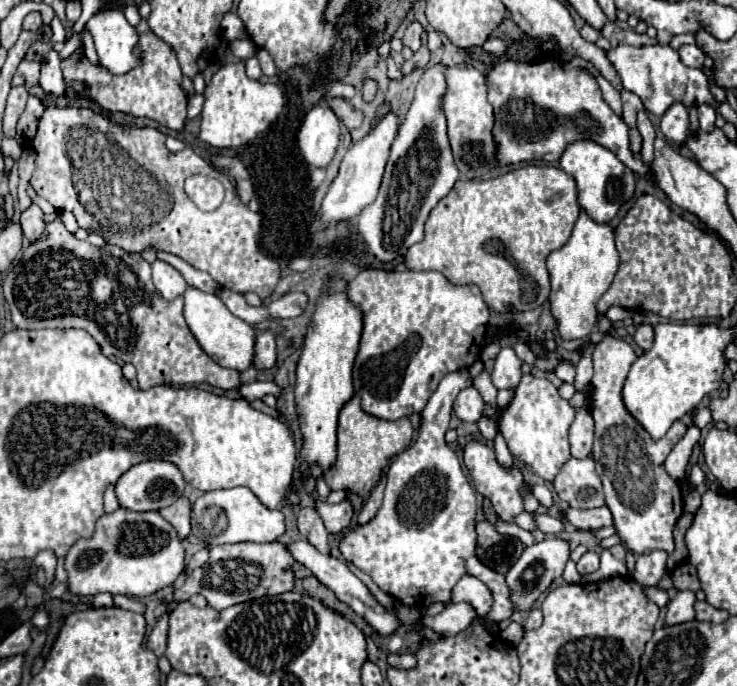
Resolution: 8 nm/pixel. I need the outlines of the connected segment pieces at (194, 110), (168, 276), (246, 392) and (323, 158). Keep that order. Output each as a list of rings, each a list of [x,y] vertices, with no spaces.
[[[195,94],[192,98],[189,99],[185,124],[190,122],[192,118],[198,116],[201,113],[204,100],[205,98],[202,94]]]
[[[162,260],[152,262],[152,280],[154,280],[154,286],[158,288],[158,292],[166,300],[174,300],[174,298],[182,296],[182,292],[186,288],[186,280],[182,278],[182,274],[176,268],[172,268],[168,262],[162,262]]]
[[[252,382],[252,384],[242,384],[240,394],[246,400],[256,400],[256,398],[262,398],[266,394],[272,394],[278,398],[282,394],[282,388],[276,382]]]
[[[314,106],[306,114],[296,138],[308,168],[328,168],[338,148],[340,120],[330,108]]]

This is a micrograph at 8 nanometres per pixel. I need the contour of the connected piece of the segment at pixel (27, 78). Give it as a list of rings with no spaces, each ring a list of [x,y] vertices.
[[[22,60],[18,70],[16,70],[16,74],[14,74],[14,78],[12,78],[12,86],[24,84],[28,88],[28,92],[34,92],[40,98],[44,98],[44,90],[38,84],[38,76],[40,76],[40,64],[38,62]]]

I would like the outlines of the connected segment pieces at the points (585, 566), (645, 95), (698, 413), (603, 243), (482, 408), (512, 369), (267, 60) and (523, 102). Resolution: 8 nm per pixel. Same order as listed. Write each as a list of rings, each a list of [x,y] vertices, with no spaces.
[[[586,552],[576,566],[578,566],[578,572],[584,576],[584,574],[588,574],[588,572],[596,572],[596,570],[598,570],[600,558],[598,558],[596,552]]]
[[[620,44],[608,52],[608,60],[618,70],[624,88],[640,96],[646,110],[650,110],[656,116],[662,116],[676,102],[682,102],[686,108],[700,106],[700,104],[710,104],[712,108],[718,108],[718,102],[710,92],[708,76],[700,68],[684,66],[678,52],[670,46],[656,44],[656,46],[634,48],[634,46]]]
[[[700,406],[700,408],[692,410],[688,416],[690,416],[690,420],[694,422],[694,426],[698,426],[698,428],[704,428],[706,424],[710,424],[710,422],[712,422],[712,414],[710,414],[710,410],[708,410],[708,408],[704,408],[704,406]]]
[[[582,210],[570,240],[560,250],[554,250],[546,260],[550,286],[552,286],[548,302],[550,302],[552,318],[556,322],[556,330],[562,340],[586,338],[592,332],[598,320],[596,302],[612,284],[618,264],[620,264],[620,258],[614,246],[612,228],[608,224],[596,224]]]
[[[472,386],[458,394],[454,402],[454,414],[462,422],[478,422],[480,418],[496,418],[496,408],[486,404],[478,390]]]
[[[502,348],[494,360],[494,368],[492,368],[492,384],[500,390],[500,388],[508,388],[514,390],[522,378],[520,372],[522,360],[514,354],[512,348]]]
[[[258,50],[258,52],[256,52],[256,58],[258,58],[258,62],[260,62],[262,74],[266,74],[266,76],[274,76],[274,74],[278,74],[278,70],[276,70],[276,66],[274,66],[274,60],[272,60],[272,56],[270,56],[268,52]]]
[[[544,56],[538,62],[516,62],[516,60],[504,60],[498,62],[488,74],[488,102],[494,108],[494,128],[492,136],[496,142],[496,160],[498,166],[510,166],[518,162],[532,162],[532,160],[548,160],[556,162],[564,154],[566,146],[570,146],[576,140],[592,140],[610,152],[616,154],[616,158],[632,168],[638,176],[646,174],[646,166],[642,164],[640,156],[634,156],[630,152],[628,144],[628,126],[620,116],[612,112],[612,108],[604,102],[602,92],[596,84],[596,80],[586,74],[582,68],[564,68],[564,64],[552,56]]]

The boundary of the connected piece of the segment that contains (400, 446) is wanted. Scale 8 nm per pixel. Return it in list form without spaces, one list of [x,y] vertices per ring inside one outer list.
[[[354,396],[342,410],[338,422],[338,460],[326,472],[324,480],[330,490],[350,490],[358,496],[366,498],[370,490],[378,484],[382,470],[388,466],[392,456],[400,454],[412,442],[412,424],[408,418],[400,418],[396,422],[380,420],[368,416],[360,408],[360,398]]]

